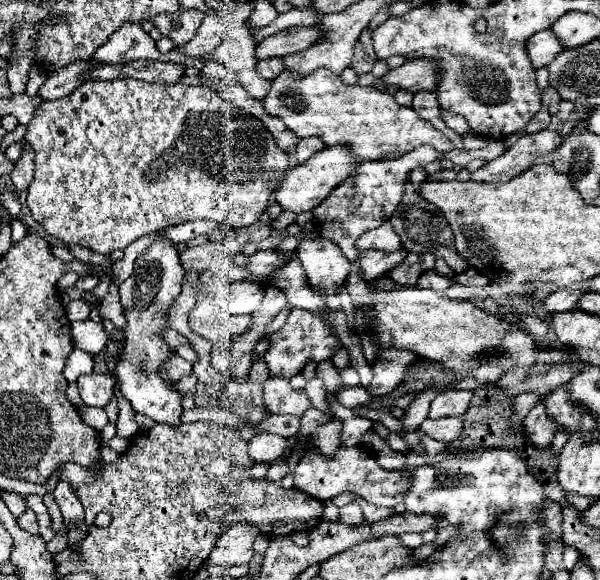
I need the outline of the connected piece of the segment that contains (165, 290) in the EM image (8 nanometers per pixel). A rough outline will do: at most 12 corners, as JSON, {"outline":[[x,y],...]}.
{"outline":[[156,241],[120,285],[126,341],[114,369],[136,413],[180,425],[160,375],[182,291],[176,247]]}

